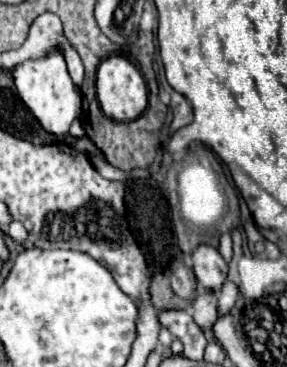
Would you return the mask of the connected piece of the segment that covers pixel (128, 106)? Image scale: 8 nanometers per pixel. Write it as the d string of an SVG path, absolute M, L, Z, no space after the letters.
M122 55L106 57L100 63L96 75L96 95L104 115L108 115L112 121L134 121L142 115L148 103L148 93L146 93L146 83L142 79L142 73L128 57Z

